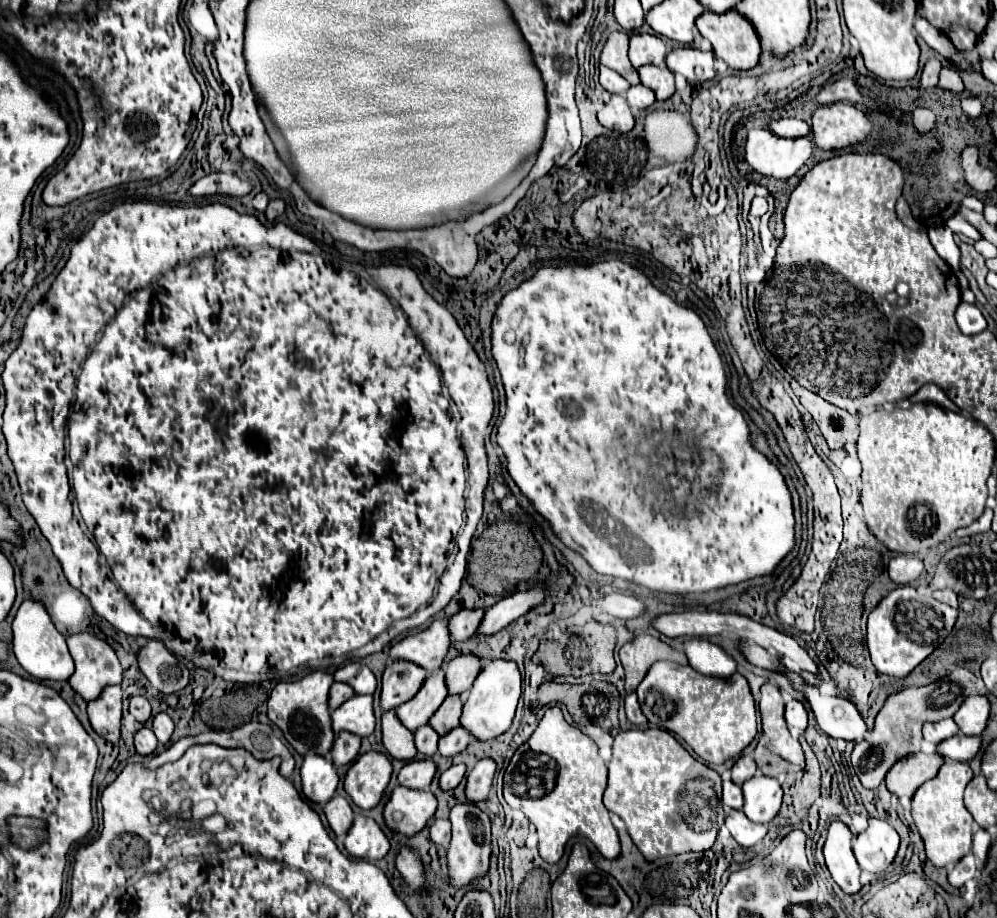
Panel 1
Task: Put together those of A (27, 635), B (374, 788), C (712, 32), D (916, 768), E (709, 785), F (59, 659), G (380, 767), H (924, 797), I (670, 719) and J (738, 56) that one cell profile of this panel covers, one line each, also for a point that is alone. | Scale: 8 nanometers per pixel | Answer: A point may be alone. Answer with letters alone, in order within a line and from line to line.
A F
B G
C J
D
E
H
I

